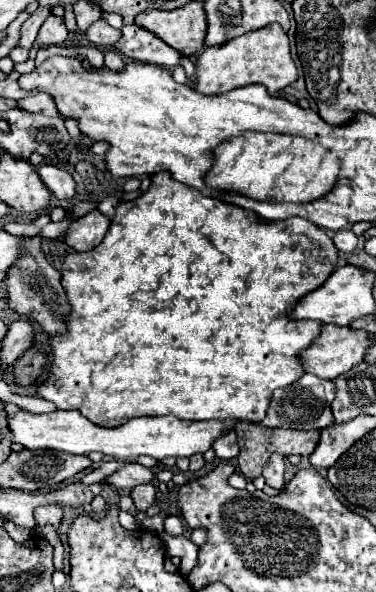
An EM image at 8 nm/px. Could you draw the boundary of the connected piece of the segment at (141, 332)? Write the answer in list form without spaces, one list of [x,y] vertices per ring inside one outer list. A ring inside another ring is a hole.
[[[165,172],[155,174],[151,188],[141,198],[119,202],[117,212],[111,218],[109,232],[105,234],[103,242],[97,248],[89,252],[71,252],[65,258],[61,268],[61,274],[63,274],[61,284],[67,292],[71,314],[67,316],[67,332],[49,336],[53,364],[47,380],[41,382],[41,386],[37,388],[37,394],[39,398],[53,402],[59,410],[79,410],[87,420],[103,428],[117,428],[123,422],[137,416],[165,416],[165,414],[175,414],[183,420],[237,418],[237,420],[259,422],[265,416],[271,392],[275,388],[293,384],[303,374],[303,366],[299,364],[297,354],[303,348],[307,348],[321,330],[319,322],[289,320],[287,314],[291,312],[293,304],[301,296],[313,292],[329,278],[329,274],[335,270],[335,262],[337,262],[337,248],[333,240],[309,220],[289,218],[289,220],[270,221],[263,224],[257,220],[255,214],[247,214],[239,206],[219,202],[215,198],[203,198],[203,196],[197,198],[197,190],[171,180],[171,176],[167,176]]]

